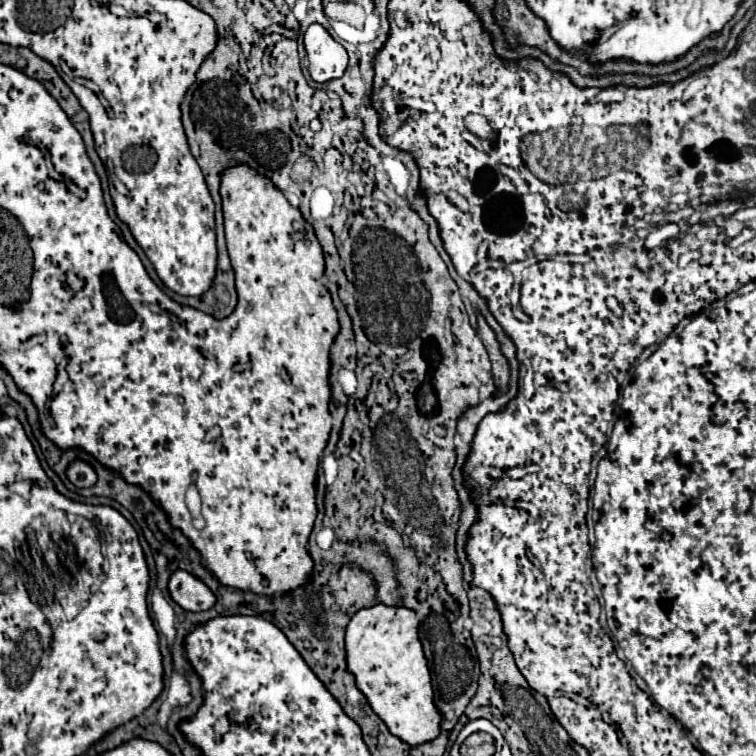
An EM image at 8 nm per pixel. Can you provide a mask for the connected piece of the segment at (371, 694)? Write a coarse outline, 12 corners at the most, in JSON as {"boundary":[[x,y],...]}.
{"boundary":[[376,604],[346,627],[348,670],[394,736],[438,736],[412,610]]}

